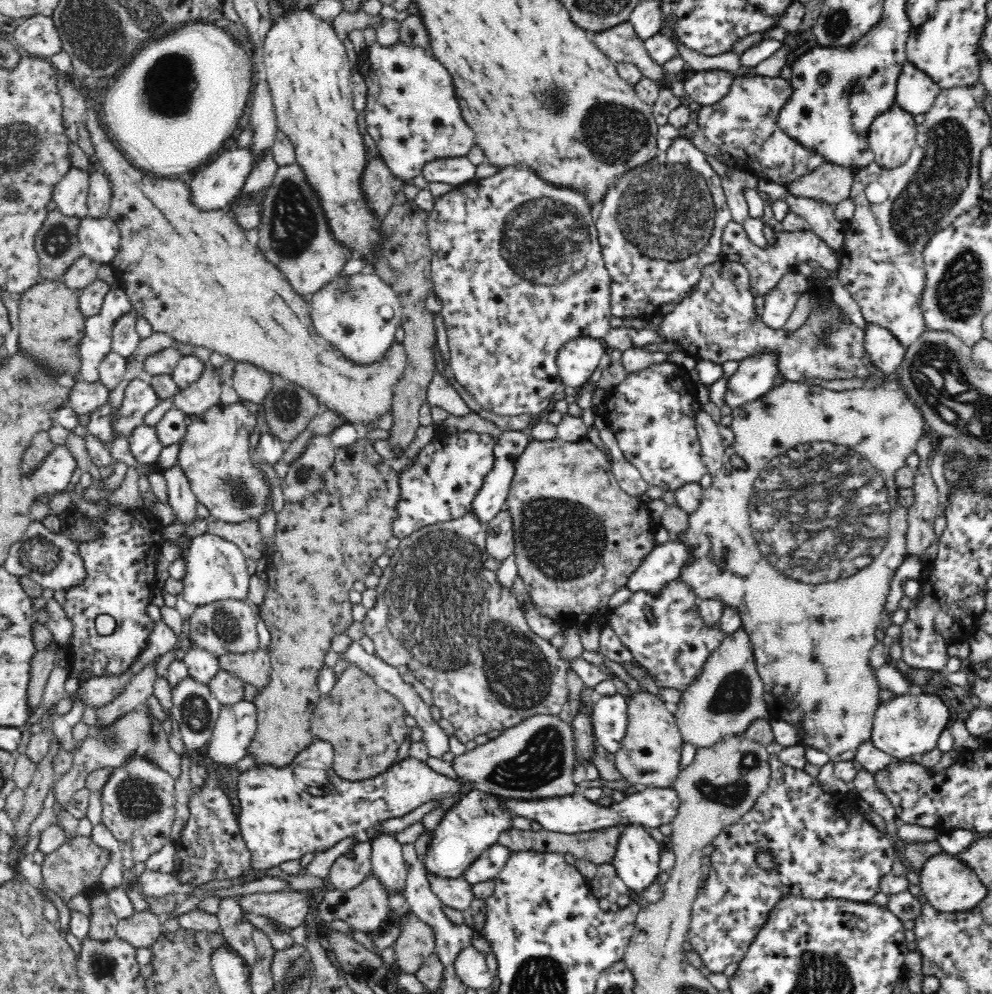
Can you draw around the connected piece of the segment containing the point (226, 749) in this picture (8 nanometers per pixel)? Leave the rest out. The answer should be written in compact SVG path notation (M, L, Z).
M245 699L224 703L219 710L208 756L215 764L235 769L235 764L247 755L247 748L257 729L257 708L254 701Z

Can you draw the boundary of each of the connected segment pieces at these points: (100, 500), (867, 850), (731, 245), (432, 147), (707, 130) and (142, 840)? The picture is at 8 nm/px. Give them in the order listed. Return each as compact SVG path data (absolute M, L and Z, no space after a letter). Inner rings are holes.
M94 480L82 491L81 498L86 504L94 504L102 510L102 516L88 517L87 522L95 526L95 535L87 541L76 540L78 554L81 556L86 578L82 582L69 586L64 591L62 609L72 623L72 634L67 644L61 645L69 656L69 675L65 680L67 694L78 688L82 678L102 678L102 676L120 676L132 667L136 658L148 648L148 638L155 628L155 623L148 615L147 608L151 604L152 590L156 587L156 565L160 556L162 530L158 528L141 528L139 522L144 515L134 507L118 503L110 503L108 498L113 490L104 487L103 480ZM100 614L108 614L116 620L116 627L112 634L103 636L96 633L94 619Z
M769 755L770 780L768 788L757 799L755 806L749 812L746 812L740 820L731 826L726 826L714 840L712 840L712 848L714 851L710 856L710 866L708 866L708 874L702 876L699 884L696 898L692 903L690 913L690 922L688 932L686 932L687 942L694 951L700 956L701 964L707 966L711 972L722 972L725 966L730 962L739 962L750 948L752 940L756 938L756 934L760 932L762 926L767 923L770 912L774 910L776 904L784 898L784 896L798 896L800 898L825 899L825 898L844 898L851 901L870 902L870 898L880 891L878 883L881 877L891 873L892 865L897 861L894 856L895 846L892 839L887 836L887 832L880 832L876 826L867 820L867 816L858 811L856 800L849 796L845 790L842 791L824 791L820 787L818 779L810 777L806 771L792 768L784 764L777 755ZM762 852L772 857L772 870L765 870L759 864L759 857Z
M736 223L728 224L722 234L721 252L724 259L739 262L748 269L751 288L756 290L759 295L768 294L786 272L796 270L796 262L804 263L807 260L814 260L824 270L837 272L840 253L831 249L826 244L826 241L814 233L812 229L807 231L799 230L798 232L783 232L783 230L778 231L776 229L774 235L776 235L776 246L760 249L748 239L748 235L746 235L742 225Z
M407 44L366 48L356 66L367 86L365 118L378 154L394 175L408 182L430 161L461 157L475 145L473 130L462 117L447 70L428 50Z
M764 75L734 76L728 92L714 104L702 105L698 112L698 132L706 140L732 155L736 168L751 170L757 176L769 181L786 185L799 176L812 172L817 166L824 163L820 154L808 150L790 138L785 132L778 129L778 115L786 99L791 95L791 83L779 76L768 77Z
M130 758L122 767L117 767L111 774L110 780L104 785L100 795L102 813L100 821L108 827L119 843L130 841L133 850L129 856L134 861L144 863L147 858L162 850L172 842L170 837L174 824L176 824L175 780L165 770L156 768L145 758Z

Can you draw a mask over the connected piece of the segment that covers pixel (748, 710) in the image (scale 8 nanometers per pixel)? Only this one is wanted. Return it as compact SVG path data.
M741 628L726 635L719 645L710 651L697 677L689 685L681 690L680 701L675 705L673 717L678 727L683 744L690 744L698 751L700 748L712 748L720 740L728 736L738 736L745 734L746 729L760 718L767 719L769 712L764 702L764 687L757 670L750 644L750 639Z

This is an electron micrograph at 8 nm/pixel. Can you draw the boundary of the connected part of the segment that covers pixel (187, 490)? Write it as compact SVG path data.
M180 464L170 466L162 473L168 487L169 504L176 511L176 522L182 522L187 526L196 516L197 496L192 491L190 480L186 477Z

